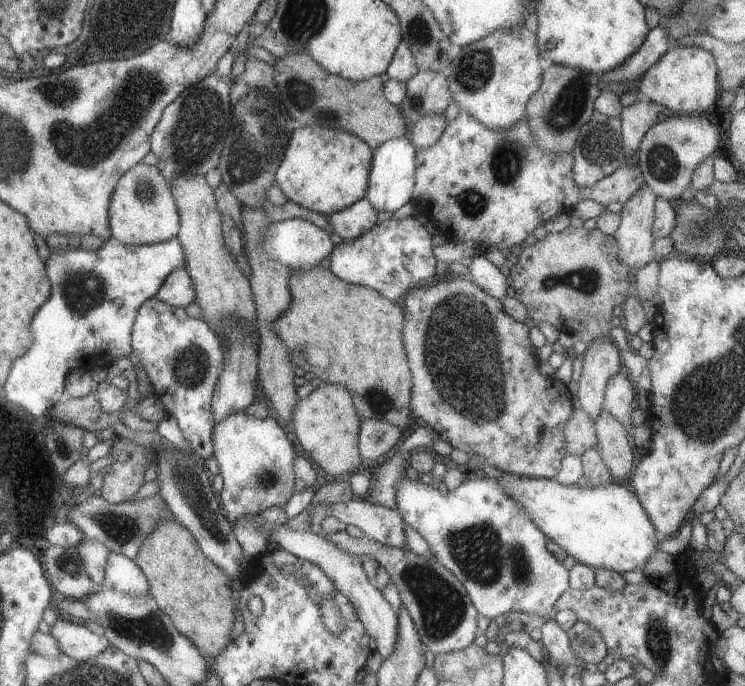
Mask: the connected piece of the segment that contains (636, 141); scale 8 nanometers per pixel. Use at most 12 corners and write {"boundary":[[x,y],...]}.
{"boundary":[[652,102],[620,113],[622,145],[638,154],[642,138],[658,124]]}

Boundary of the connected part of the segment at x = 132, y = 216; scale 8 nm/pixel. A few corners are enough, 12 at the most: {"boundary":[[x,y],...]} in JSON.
{"boundary":[[157,166],[116,183],[108,216],[124,246],[176,238],[180,215]]}

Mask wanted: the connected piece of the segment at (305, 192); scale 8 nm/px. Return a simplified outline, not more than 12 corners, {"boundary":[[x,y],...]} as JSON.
{"boundary":[[301,126],[275,174],[288,201],[330,216],[368,192],[373,150]]}

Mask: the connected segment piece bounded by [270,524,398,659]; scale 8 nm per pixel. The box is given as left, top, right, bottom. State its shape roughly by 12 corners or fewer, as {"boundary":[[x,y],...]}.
{"boundary":[[284,524],[270,540],[315,563],[351,601],[383,659],[398,642],[396,610],[360,556],[316,529]]}

